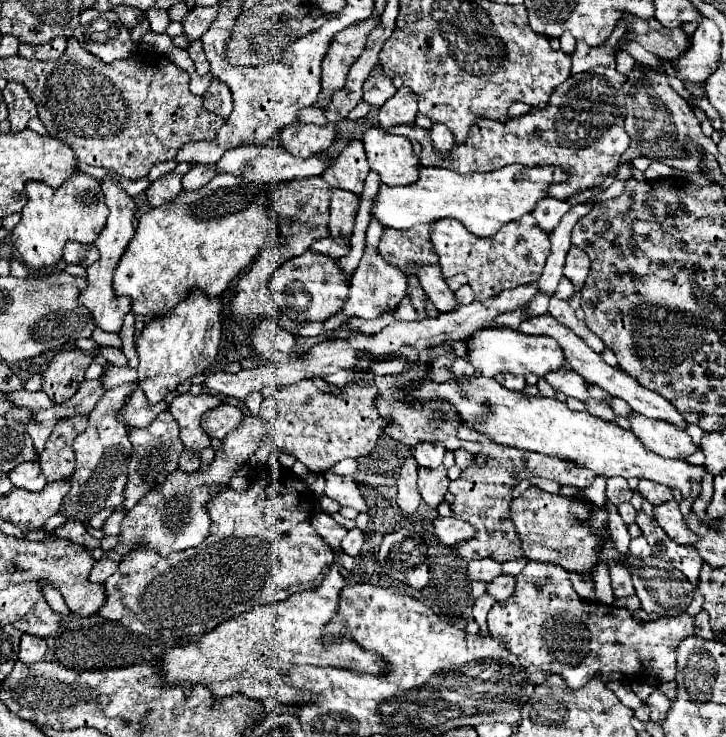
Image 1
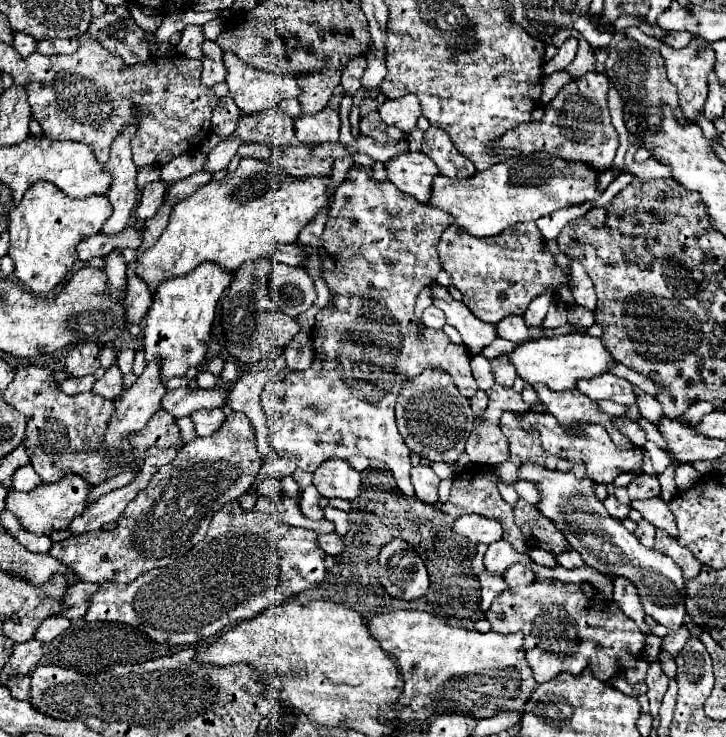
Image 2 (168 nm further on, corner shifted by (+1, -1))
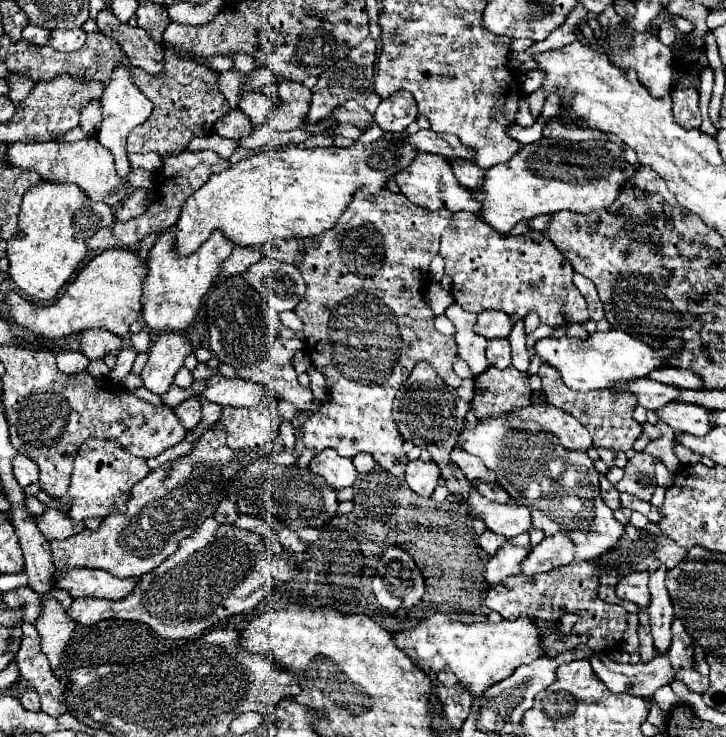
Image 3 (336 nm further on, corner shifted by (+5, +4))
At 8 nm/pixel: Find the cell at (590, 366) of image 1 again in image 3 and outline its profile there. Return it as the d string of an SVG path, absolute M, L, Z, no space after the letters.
M485 311L479 315L477 325L475 325L475 331L487 339L509 337L511 329L513 329L513 321L503 311Z

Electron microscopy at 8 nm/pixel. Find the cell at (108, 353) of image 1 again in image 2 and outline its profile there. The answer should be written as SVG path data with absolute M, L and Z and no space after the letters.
M123 348L119 354L117 354L117 366L123 374L129 374L131 372L131 364L133 364L133 356L135 356L135 350L131 348Z

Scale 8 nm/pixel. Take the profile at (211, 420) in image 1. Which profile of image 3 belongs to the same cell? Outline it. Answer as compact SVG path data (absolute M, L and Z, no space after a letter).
M187 399L181 405L177 405L173 411L181 419L181 423L187 431L195 429L197 423L201 421L201 403L197 399Z

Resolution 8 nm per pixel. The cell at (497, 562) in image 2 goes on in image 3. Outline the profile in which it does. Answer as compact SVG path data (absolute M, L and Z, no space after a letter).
M485 531L485 533L481 535L481 539L479 539L479 545L481 545L481 549L483 549L489 557L493 557L493 555L497 555L499 547L501 547L505 541L507 541L505 537L501 537L501 535L493 533L493 531Z

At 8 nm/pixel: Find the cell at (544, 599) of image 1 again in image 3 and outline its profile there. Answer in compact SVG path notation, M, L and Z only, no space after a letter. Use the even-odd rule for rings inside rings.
M573 561L565 567L553 569L549 573L537 575L527 579L525 575L513 575L505 579L505 583L499 583L497 587L487 591L485 605L491 611L497 611L505 619L515 619L521 613L527 613L533 617L541 629L541 647L545 657L559 655L563 651L575 649L579 643L587 645L595 653L613 653L621 645L623 631L627 629L627 611L621 605L609 605L597 597L599 587L599 569L597 561ZM573 613L577 615L577 623L569 635L561 635L557 631L557 619Z

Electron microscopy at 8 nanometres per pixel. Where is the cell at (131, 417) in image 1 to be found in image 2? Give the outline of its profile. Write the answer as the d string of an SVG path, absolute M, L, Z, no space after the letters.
M177 388L169 390L161 402L161 408L167 410L171 416L181 418L189 416L195 410L201 408L223 408L227 400L227 388L213 388L213 390L203 390L203 388Z

